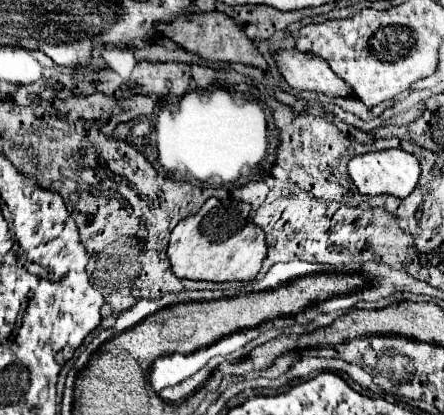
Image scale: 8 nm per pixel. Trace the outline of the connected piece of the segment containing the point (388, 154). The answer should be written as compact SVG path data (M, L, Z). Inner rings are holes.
M388 149L388 151L376 151L376 153L364 153L364 155L358 155L354 157L350 163L348 163L348 173L354 181L354 185L358 187L358 191L362 195L382 195L382 193L388 193L388 195L394 195L394 197L408 197L418 179L420 179L420 163L414 155L402 151L402 149Z

